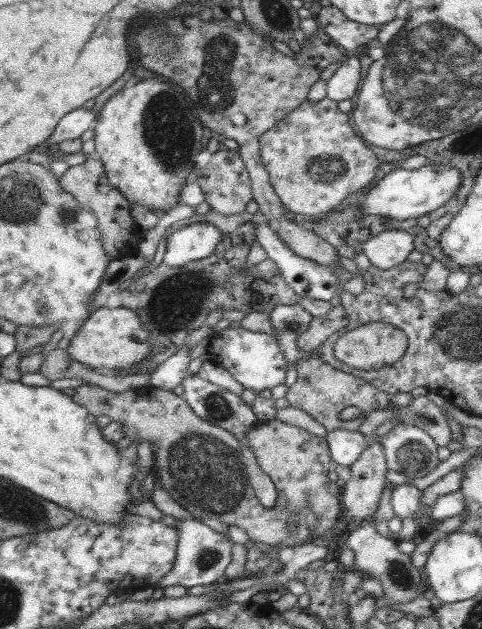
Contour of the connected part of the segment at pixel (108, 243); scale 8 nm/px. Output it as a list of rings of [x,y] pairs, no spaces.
[[[96,156],[89,157],[83,164],[71,166],[61,178],[57,180],[59,186],[76,200],[83,210],[95,216],[100,232],[102,247],[110,262],[124,256],[139,255],[139,243],[143,240],[143,230],[131,217],[131,202],[129,202],[115,187],[111,186],[104,166]]]

